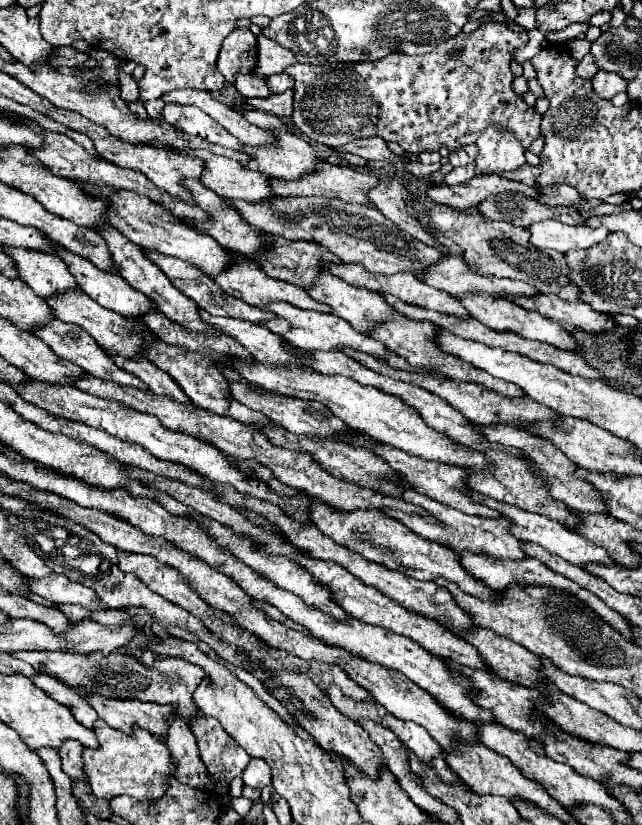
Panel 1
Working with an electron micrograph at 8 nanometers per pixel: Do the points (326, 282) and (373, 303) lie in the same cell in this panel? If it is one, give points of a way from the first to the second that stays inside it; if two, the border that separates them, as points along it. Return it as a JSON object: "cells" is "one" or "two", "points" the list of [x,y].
{"cells":"one","points":[[349,301]]}

